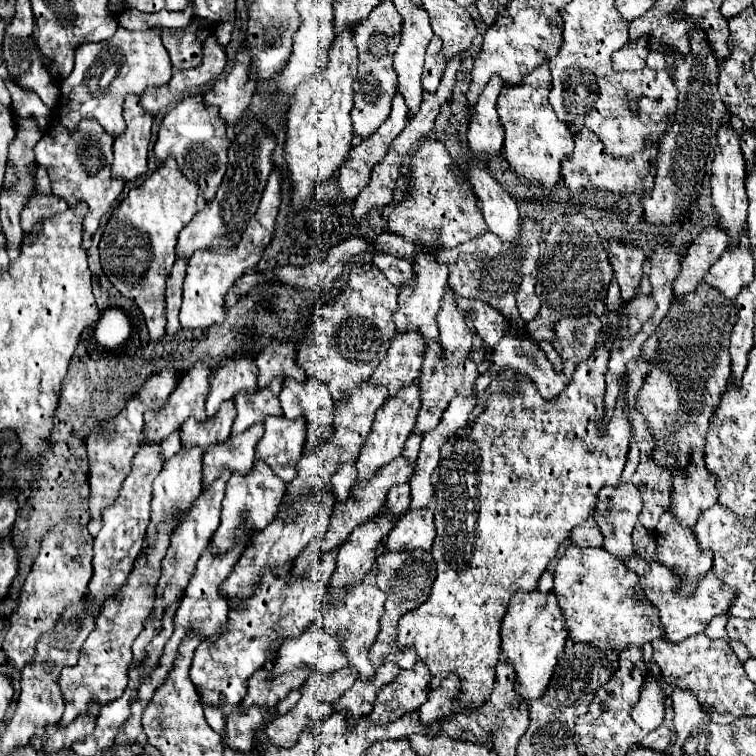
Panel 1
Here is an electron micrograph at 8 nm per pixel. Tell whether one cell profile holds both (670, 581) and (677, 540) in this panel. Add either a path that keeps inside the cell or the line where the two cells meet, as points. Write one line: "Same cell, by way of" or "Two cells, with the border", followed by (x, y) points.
Two cells, with the border (659, 562), (676, 569), (678, 574), (684, 578), (685, 582), (679, 590), (680, 594), (686, 596), (692, 594), (692, 590), (699, 579)

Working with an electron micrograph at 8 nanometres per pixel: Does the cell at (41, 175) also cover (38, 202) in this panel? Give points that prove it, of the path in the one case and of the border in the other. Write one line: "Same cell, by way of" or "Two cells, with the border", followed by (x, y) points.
Two cells, with the border (34, 181), (40, 193), (44, 193), (44, 195), (53, 194)

